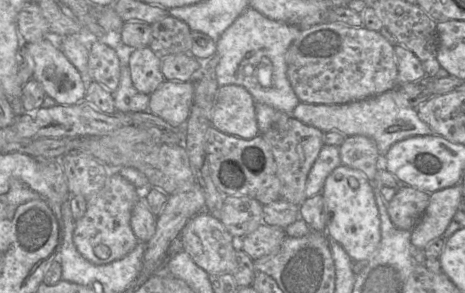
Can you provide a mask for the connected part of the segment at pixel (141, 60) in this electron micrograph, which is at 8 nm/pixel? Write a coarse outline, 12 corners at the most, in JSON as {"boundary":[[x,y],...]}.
{"boundary":[[149,46],[134,49],[134,87],[151,95],[164,81],[163,58]]}

